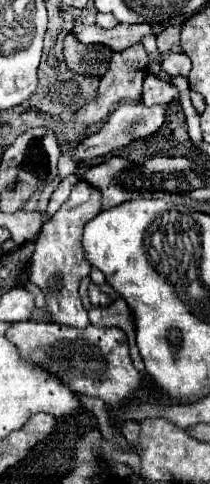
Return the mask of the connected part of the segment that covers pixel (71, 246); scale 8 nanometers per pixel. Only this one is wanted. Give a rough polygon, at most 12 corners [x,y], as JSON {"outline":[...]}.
{"outline":[[80,180],[42,228],[30,282],[46,312],[86,328],[78,284],[90,274],[84,224],[100,192]]}

